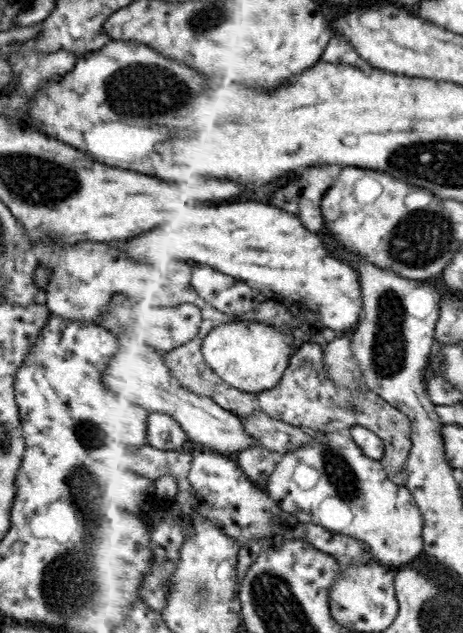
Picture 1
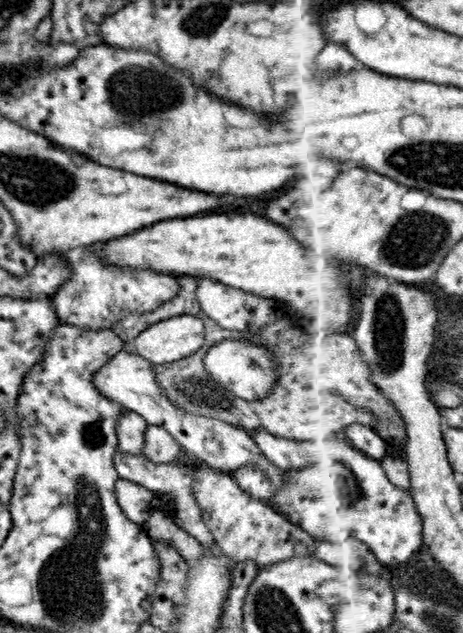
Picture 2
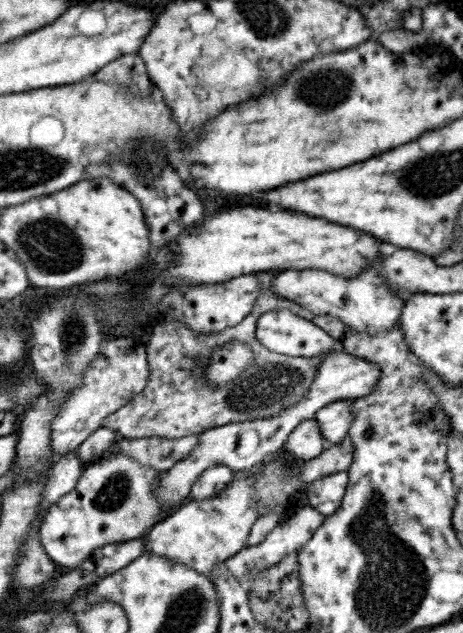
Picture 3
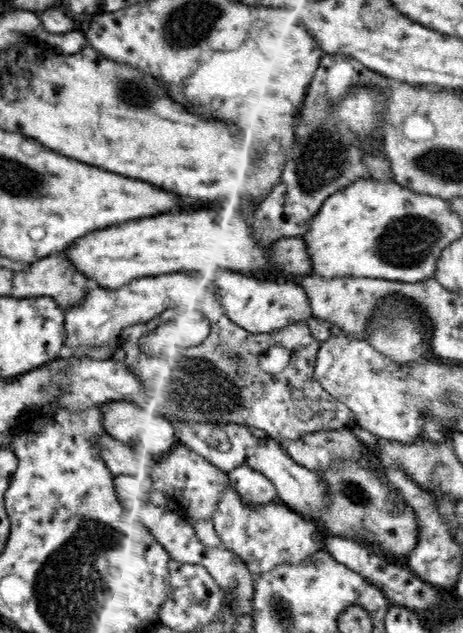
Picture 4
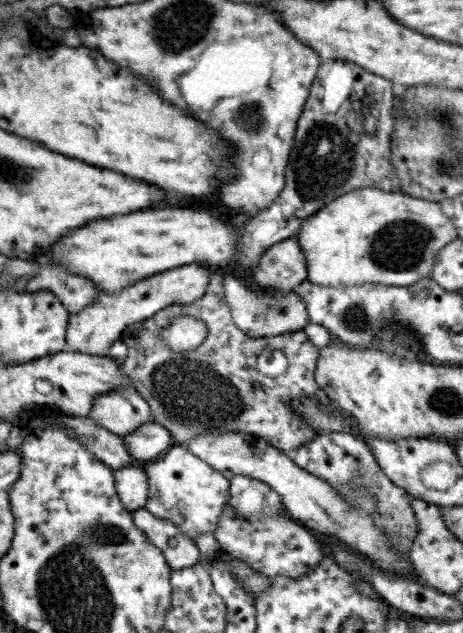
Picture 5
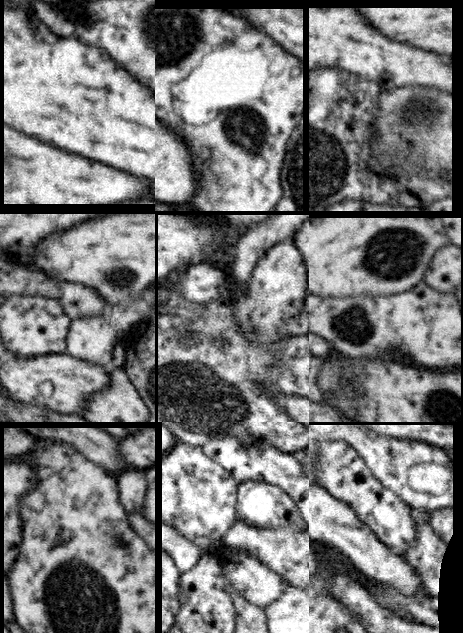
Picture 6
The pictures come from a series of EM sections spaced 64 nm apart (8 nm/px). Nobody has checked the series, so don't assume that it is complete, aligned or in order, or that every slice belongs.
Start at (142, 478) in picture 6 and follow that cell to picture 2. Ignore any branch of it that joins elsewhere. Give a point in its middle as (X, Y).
(136, 502)

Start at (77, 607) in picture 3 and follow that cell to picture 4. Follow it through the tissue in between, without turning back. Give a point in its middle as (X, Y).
(354, 623)

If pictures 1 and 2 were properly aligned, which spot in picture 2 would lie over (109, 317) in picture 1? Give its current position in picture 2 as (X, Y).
(111, 316)

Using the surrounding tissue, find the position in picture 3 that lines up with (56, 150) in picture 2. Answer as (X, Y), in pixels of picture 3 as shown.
(407, 145)

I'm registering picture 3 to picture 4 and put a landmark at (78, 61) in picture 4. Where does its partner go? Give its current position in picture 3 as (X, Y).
(383, 57)

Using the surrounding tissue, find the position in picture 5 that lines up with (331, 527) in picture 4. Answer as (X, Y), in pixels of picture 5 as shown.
(330, 531)

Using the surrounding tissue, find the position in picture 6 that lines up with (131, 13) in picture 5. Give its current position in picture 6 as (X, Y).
(134, 6)

